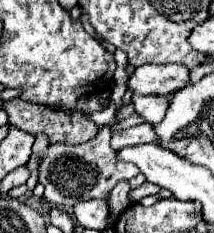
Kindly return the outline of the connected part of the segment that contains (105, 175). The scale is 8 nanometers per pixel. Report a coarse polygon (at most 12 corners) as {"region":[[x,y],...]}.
{"region":[[112,130],[39,154],[43,198],[71,210],[139,168],[115,160]]}

